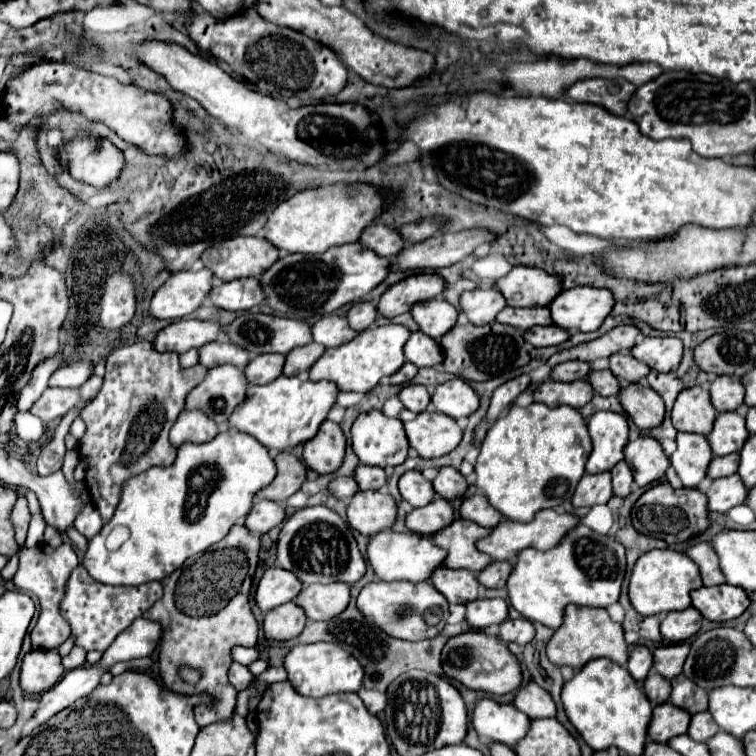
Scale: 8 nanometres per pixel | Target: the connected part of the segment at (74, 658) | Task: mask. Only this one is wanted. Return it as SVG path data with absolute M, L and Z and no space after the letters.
M72 647L72 651L70 651L66 657L62 657L62 665L64 665L66 671L84 665L84 661L86 661L86 653L84 653L84 649L76 649L76 647Z

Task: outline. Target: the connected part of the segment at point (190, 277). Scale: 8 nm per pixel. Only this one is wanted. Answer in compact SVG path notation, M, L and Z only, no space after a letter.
M202 269L198 273L172 273L166 279L168 283L164 283L154 293L154 297L168 297L168 319L182 319L202 305L208 289L212 289L212 279L214 277L212 273L208 273L208 269Z

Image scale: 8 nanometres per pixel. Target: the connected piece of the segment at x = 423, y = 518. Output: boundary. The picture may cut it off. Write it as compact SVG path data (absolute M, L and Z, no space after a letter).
M438 497L434 501L430 501L424 507L416 507L406 515L406 527L418 535L432 535L438 529L442 529L444 525L450 525L454 519L454 511L452 505L444 499Z

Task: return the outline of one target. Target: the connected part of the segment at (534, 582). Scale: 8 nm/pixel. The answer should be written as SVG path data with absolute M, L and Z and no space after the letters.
M578 523L562 537L556 547L548 551L522 549L516 555L506 589L512 607L522 613L522 617L526 617L528 621L538 621L550 629L558 629L562 623L564 607L568 603L606 607L618 601L624 573L624 547L620 543L614 543L608 535L594 533L584 523Z

